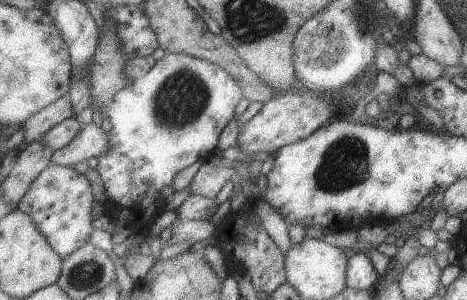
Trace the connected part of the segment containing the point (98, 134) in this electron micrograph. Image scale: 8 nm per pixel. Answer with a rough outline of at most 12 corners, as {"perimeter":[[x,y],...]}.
{"perimeter":[[95,122],[82,126],[53,163],[72,167],[110,150],[110,132]]}

